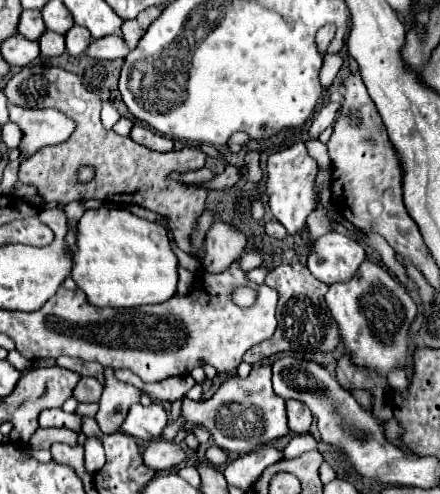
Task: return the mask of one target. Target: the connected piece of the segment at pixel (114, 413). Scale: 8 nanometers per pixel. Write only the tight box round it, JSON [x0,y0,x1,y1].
[94,370,142,434]

